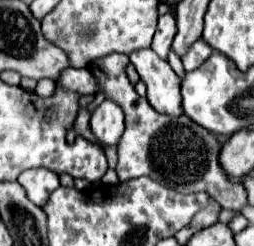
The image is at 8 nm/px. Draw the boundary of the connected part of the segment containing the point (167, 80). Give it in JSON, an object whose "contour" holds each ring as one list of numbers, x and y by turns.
{"contour":[[141,49,129,55,141,81,147,85,147,99,157,113,163,115,183,115,181,113,181,79,175,75,171,65,161,59,153,49]]}

